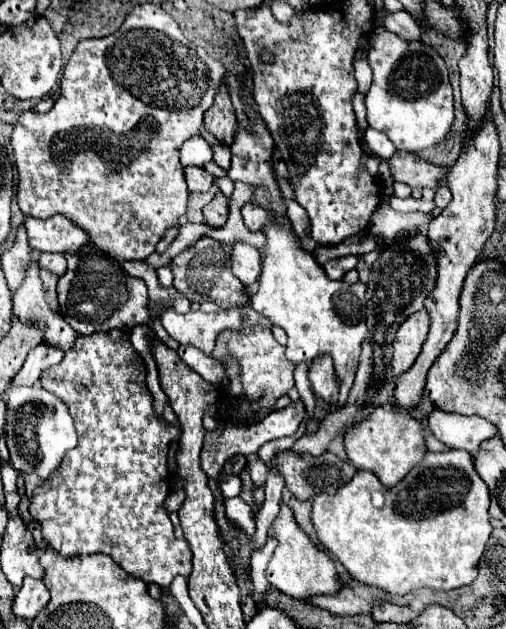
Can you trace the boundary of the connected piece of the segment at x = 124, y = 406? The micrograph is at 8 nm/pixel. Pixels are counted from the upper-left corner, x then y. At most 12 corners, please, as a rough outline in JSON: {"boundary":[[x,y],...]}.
{"boundary":[[78,335],[40,385],[78,445],[30,513],[62,557],[192,571],[164,509],[180,427],[132,343]]}

